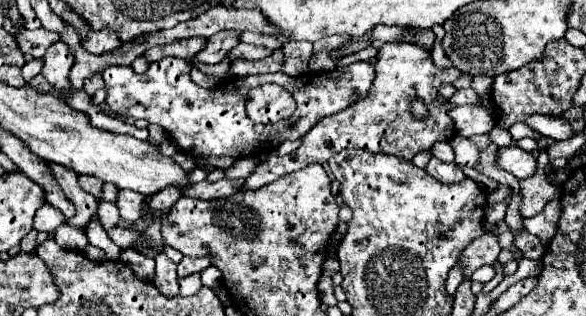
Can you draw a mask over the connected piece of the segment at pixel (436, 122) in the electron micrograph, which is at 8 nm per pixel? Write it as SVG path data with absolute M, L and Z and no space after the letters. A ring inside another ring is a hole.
M384 44L376 56L376 78L372 90L368 90L368 98L358 104L348 106L344 112L336 112L328 118L322 118L306 136L302 146L286 156L278 156L270 152L258 168L248 176L244 190L256 190L274 182L276 178L296 172L308 164L326 164L336 152L344 148L362 148L378 154L394 154L404 160L412 160L418 152L430 150L438 140L450 140L456 136L454 120L450 118L452 106L434 106L434 98L438 98L440 84L454 82L460 72L456 68L438 70L432 64L430 52L418 44ZM410 100L422 100L428 106L428 114L424 118L412 116Z

